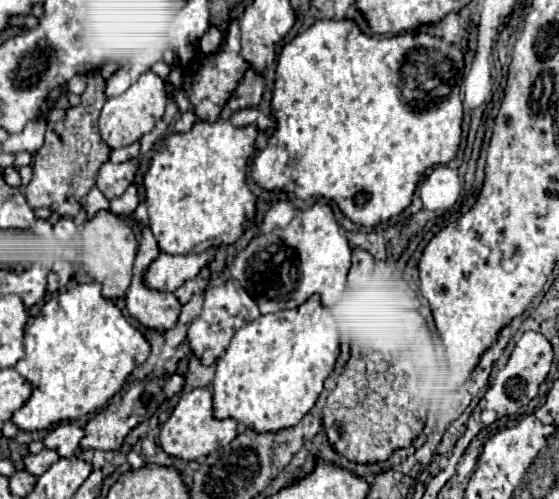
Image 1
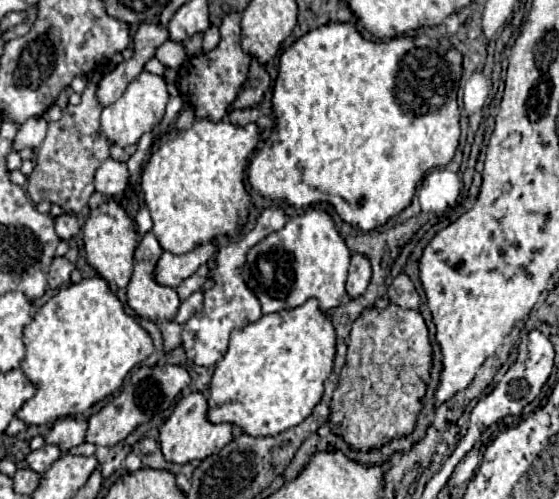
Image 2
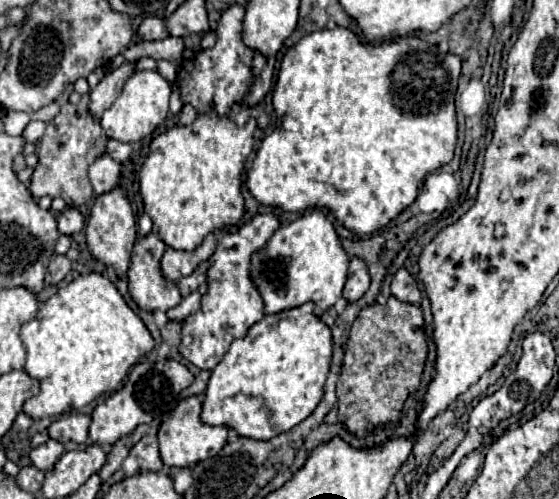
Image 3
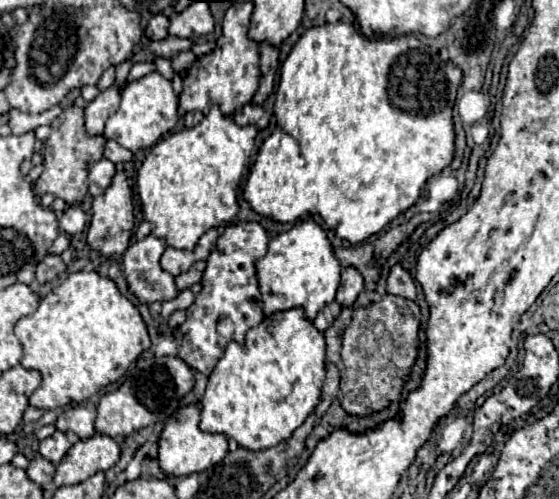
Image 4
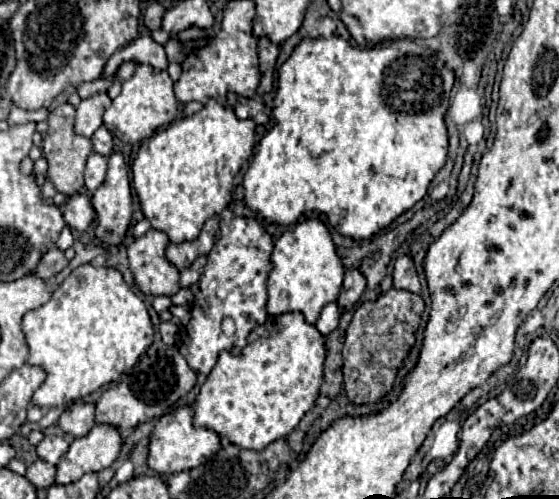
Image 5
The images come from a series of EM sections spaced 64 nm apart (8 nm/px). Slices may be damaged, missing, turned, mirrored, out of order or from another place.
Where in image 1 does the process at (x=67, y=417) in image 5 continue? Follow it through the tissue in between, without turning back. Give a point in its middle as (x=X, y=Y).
(x=65, y=439)

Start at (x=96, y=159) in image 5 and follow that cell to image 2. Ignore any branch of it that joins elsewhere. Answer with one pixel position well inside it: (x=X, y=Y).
(x=111, y=179)

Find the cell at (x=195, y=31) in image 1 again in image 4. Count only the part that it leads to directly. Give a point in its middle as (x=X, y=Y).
(x=198, y=20)

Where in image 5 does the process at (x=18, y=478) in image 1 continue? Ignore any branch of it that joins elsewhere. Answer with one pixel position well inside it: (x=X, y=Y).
(x=41, y=475)

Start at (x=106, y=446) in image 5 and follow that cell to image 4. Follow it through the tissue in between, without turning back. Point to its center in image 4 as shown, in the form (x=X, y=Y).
(x=97, y=456)

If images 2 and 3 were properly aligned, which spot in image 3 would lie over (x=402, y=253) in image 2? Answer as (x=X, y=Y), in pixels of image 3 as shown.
(x=402, y=253)

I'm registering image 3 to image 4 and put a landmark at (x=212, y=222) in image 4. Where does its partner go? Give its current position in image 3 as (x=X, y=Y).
(x=212, y=217)

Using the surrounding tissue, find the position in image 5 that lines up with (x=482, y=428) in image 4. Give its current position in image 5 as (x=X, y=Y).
(x=473, y=431)

